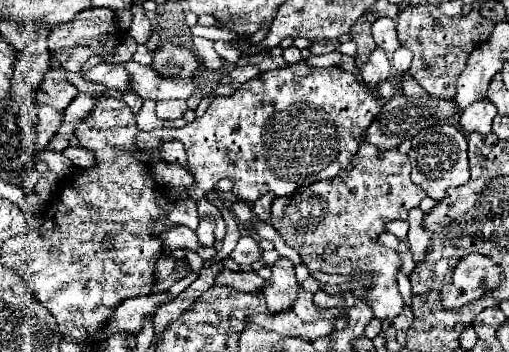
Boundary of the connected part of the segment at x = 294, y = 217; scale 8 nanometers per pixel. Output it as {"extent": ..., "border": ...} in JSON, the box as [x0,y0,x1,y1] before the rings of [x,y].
{"extent":[271,143,425,321],"border":[[[361,143],[359,153],[353,155],[351,169],[345,169],[329,181],[317,181],[303,187],[293,197],[277,197],[271,205],[271,225],[281,239],[293,247],[309,271],[355,275],[373,271],[375,279],[367,291],[373,315],[381,321],[391,321],[403,307],[403,297],[397,289],[397,271],[401,261],[395,251],[379,247],[377,237],[385,223],[393,219],[407,219],[407,211],[417,207],[425,197],[411,179],[409,157],[397,149],[381,151],[371,143]]]}

